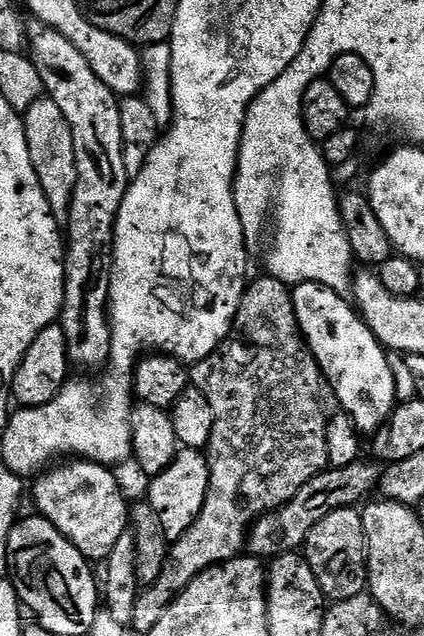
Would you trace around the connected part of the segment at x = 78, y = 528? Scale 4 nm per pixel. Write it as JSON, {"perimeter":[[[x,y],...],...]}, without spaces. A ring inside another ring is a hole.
{"perimeter":[[[72,460],[69,466],[57,465],[48,468],[35,479],[36,487],[31,487],[30,498],[36,501],[39,517],[54,524],[78,552],[89,563],[103,563],[114,552],[114,544],[129,529],[130,506],[124,503],[124,494],[120,491],[120,482],[107,466],[87,460]]]}

